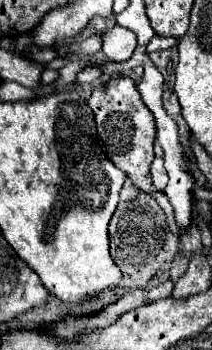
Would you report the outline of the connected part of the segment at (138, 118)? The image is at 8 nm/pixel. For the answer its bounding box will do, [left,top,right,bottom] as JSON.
[87,76,181,234]

